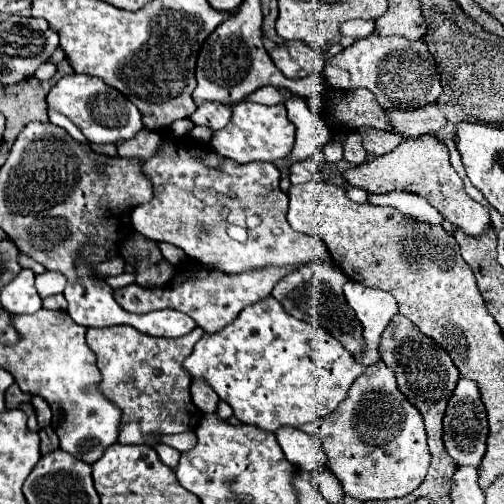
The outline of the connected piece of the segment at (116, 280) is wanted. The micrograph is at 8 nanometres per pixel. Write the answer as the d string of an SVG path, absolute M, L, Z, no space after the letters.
M124 272L120 275L109 277L109 279L105 279L105 283L107 283L109 287L113 287L113 289L127 287L127 285L135 283L135 275L133 273Z

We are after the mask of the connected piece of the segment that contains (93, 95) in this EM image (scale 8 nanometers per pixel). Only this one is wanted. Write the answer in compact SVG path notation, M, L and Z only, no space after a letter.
M65 75L49 91L47 105L67 115L89 143L115 143L119 139L131 139L143 129L139 109L131 101L127 101L119 91L113 91L113 87L101 83L101 79L89 79L87 75Z

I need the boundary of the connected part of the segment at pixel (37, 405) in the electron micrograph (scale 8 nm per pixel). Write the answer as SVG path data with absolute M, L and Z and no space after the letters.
M37 397L31 399L31 405L33 405L35 413L37 413L37 423L39 423L39 427L47 427L49 421L51 421L51 409L49 409L49 405L47 405L43 399L37 399Z

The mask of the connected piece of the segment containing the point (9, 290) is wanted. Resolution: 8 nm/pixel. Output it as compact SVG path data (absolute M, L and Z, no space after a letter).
M23 269L3 291L1 291L1 303L3 309L17 315L17 313L35 313L41 309L41 297L37 295L35 283L33 283L33 271Z

